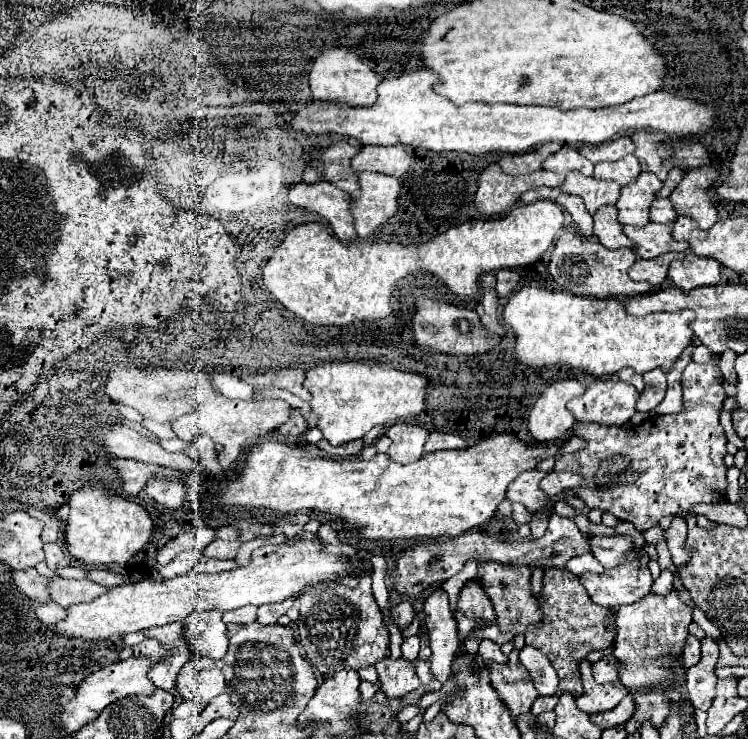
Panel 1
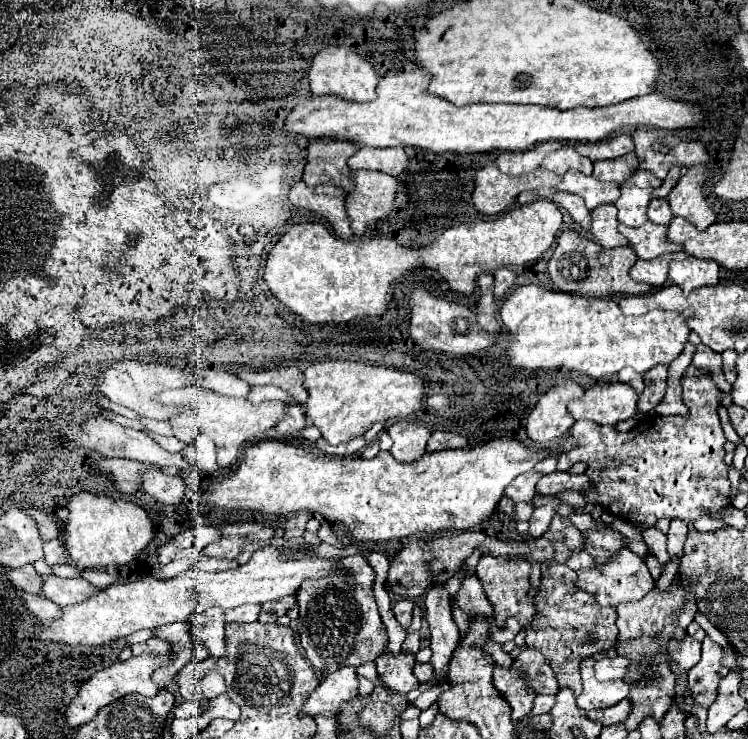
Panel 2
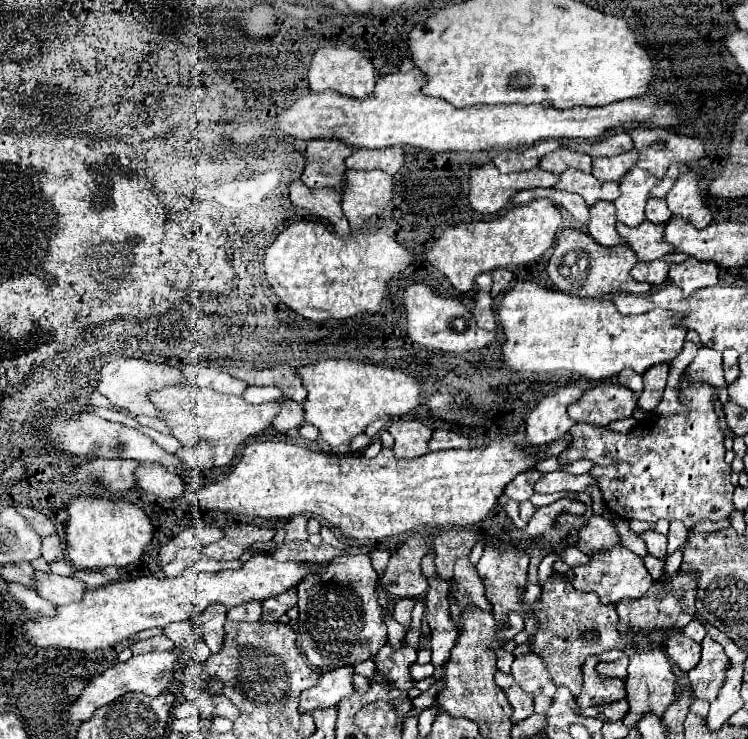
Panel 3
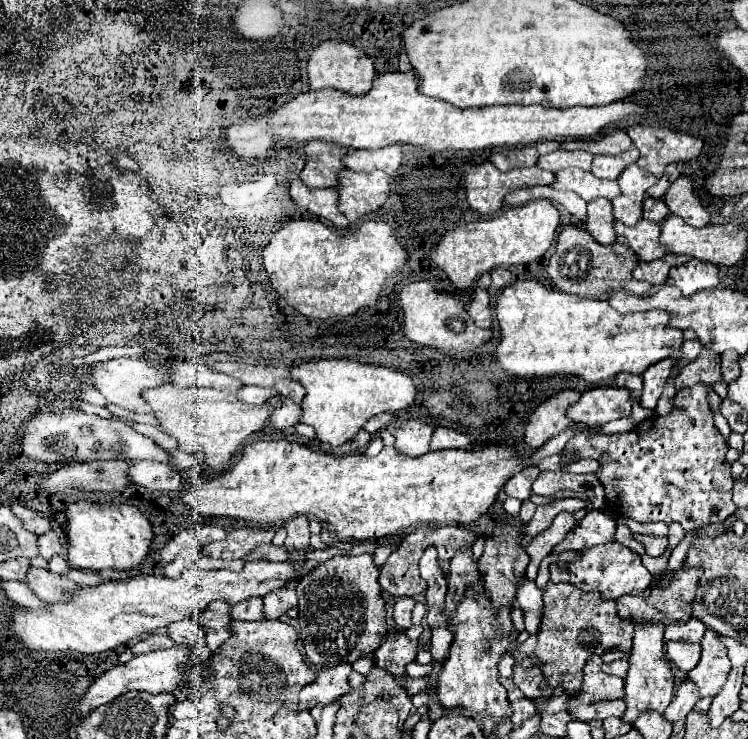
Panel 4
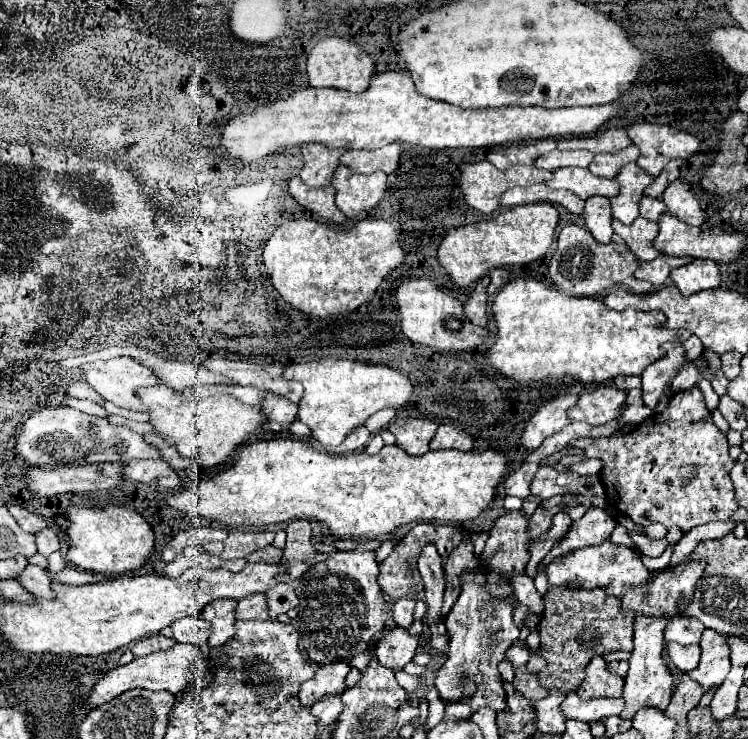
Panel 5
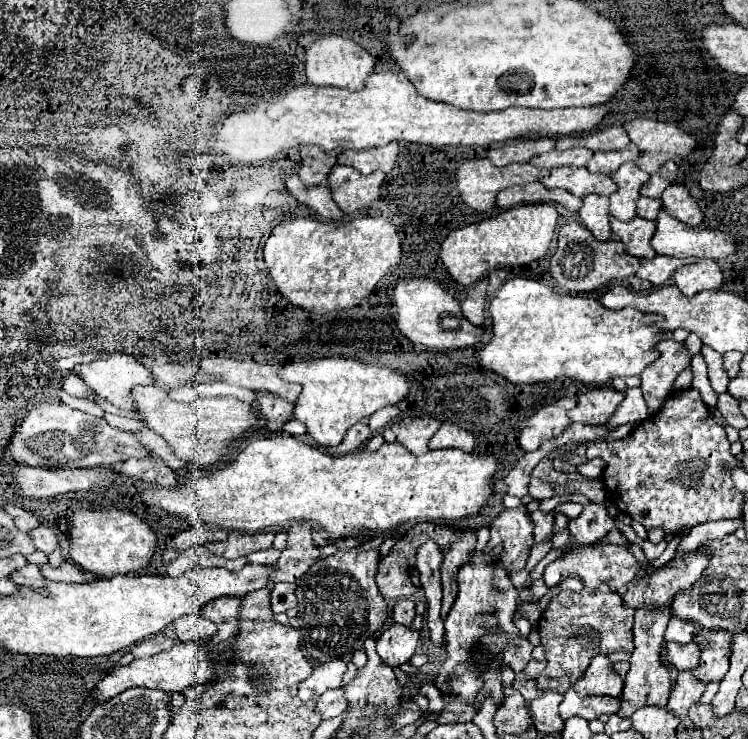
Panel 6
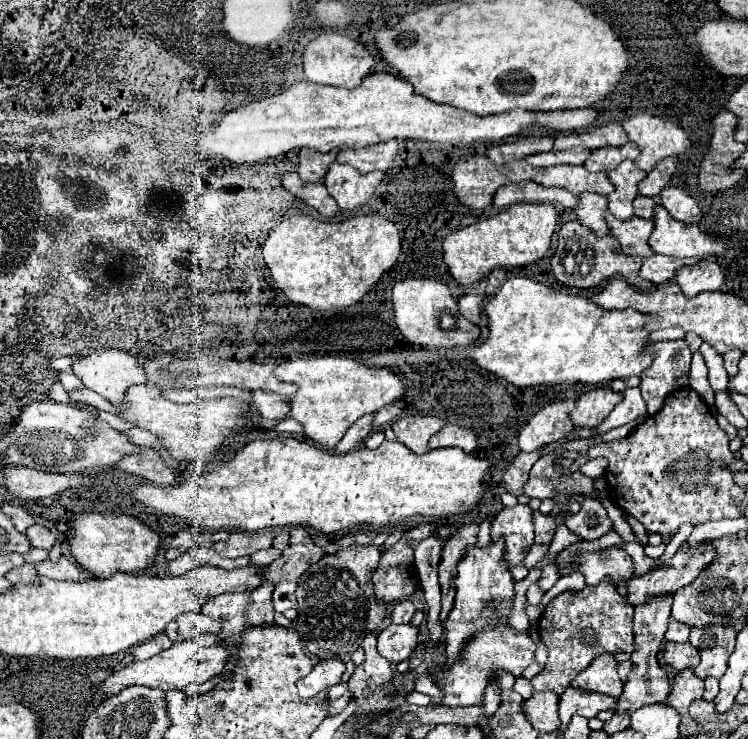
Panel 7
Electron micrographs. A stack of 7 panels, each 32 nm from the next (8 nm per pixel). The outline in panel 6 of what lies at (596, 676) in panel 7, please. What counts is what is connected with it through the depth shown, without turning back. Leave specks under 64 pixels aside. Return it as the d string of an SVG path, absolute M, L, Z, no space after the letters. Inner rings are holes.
M600 654L594 656L590 666L586 668L584 678L580 678L574 684L574 690L578 696L612 696L620 698L622 696L622 678L612 670L612 662L608 656Z

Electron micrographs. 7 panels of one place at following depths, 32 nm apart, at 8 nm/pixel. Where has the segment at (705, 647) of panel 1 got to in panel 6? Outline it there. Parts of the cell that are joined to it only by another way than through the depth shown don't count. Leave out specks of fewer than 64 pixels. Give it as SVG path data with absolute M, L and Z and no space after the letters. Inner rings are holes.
M703 629L700 638L696 638L694 642L700 646L702 650L702 660L700 666L692 670L692 676L696 676L696 680L710 684L710 682L720 682L728 668L730 668L730 640L732 634L726 630L710 630Z

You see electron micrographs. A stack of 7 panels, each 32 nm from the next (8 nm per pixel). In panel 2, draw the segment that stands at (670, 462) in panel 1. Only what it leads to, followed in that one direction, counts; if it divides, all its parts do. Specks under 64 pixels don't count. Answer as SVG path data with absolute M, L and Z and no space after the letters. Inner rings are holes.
M690 364L682 376L684 388L684 404L688 408L686 416L648 416L640 424L636 424L628 432L618 432L614 426L600 426L596 422L576 422L570 428L570 434L580 442L580 448L572 452L564 452L558 456L556 470L564 470L564 458L572 464L584 462L586 476L594 482L594 492L582 492L588 504L598 504L612 512L614 516L640 524L642 528L656 526L660 518L680 518L686 524L694 522L702 512L702 508L712 508L718 512L720 508L730 504L730 482L728 482L728 466L724 462L724 432L718 420L718 406L722 402L724 392L712 382L710 372Z

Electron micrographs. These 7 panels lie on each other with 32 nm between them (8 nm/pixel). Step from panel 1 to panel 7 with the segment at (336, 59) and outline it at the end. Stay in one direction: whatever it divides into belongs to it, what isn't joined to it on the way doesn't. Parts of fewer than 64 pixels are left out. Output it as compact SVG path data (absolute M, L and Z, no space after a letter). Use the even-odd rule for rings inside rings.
M324 32L316 40L312 40L304 50L304 72L306 80L324 86L338 86L338 88L356 88L362 84L364 76L372 72L374 56L360 44L342 36L338 32Z

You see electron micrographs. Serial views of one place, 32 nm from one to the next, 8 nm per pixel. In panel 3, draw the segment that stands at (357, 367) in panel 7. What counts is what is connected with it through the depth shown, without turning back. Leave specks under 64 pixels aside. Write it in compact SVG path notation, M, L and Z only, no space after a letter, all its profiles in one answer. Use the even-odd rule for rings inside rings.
M322 360L318 364L300 368L298 376L302 378L302 384L308 390L308 398L304 402L306 422L316 426L320 430L320 438L324 438L330 446L348 444L354 436L366 432L370 422L380 420L384 416L402 418L402 416L410 414L414 408L418 408L418 404L420 404L420 382L416 378L412 378L410 374L404 374L398 368L352 362L352 360Z

